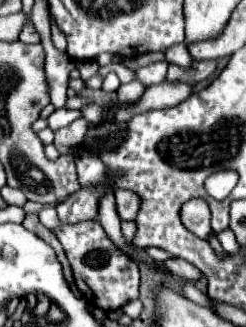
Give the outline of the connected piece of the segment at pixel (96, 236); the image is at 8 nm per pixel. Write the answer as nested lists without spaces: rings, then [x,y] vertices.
[[[44,206],[39,211],[38,217],[44,227],[50,229],[62,243],[76,279],[76,287],[82,291],[84,299],[102,311],[114,311],[126,305],[128,301],[138,299],[138,285],[140,285],[138,265],[126,259],[126,255],[122,255],[122,251],[114,247],[102,225],[98,221],[82,221],[68,225],[58,219],[54,209],[52,206]]]

